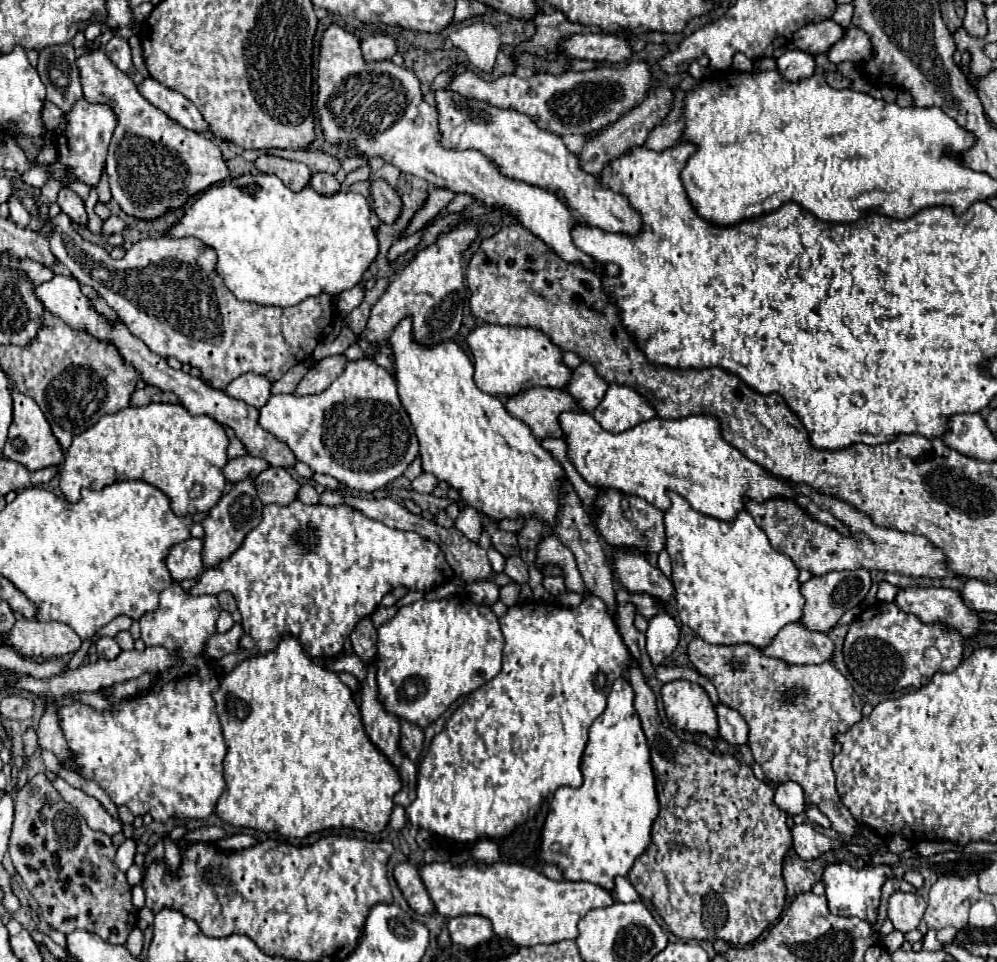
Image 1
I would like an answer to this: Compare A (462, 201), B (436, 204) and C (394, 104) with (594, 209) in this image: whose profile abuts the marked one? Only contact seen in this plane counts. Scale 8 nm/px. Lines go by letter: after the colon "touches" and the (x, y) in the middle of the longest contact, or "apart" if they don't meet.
A: apart
B: apart
C: touches (487, 158)

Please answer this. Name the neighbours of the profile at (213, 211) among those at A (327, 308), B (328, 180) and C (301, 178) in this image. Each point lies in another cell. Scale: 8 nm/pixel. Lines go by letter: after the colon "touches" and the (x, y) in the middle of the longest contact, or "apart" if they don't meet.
A: touches (230, 289)
B: touches (322, 193)
C: touches (283, 182)

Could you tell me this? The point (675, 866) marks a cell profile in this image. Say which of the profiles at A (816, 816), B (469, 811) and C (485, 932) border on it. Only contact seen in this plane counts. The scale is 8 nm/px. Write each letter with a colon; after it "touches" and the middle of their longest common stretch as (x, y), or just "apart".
A: apart
B: touches (627, 668)
C: apart

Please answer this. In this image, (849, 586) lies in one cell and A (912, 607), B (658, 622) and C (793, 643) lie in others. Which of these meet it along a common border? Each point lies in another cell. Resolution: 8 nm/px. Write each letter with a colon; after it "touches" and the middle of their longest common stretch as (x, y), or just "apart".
A: apart
B: apart
C: touches (810, 629)

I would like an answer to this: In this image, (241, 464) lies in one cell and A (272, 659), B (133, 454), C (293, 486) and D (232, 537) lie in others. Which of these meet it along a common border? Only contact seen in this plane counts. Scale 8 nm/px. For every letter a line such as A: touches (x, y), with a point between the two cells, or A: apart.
A: apart
B: touches (224, 473)
C: touches (262, 471)
D: touches (241, 480)

